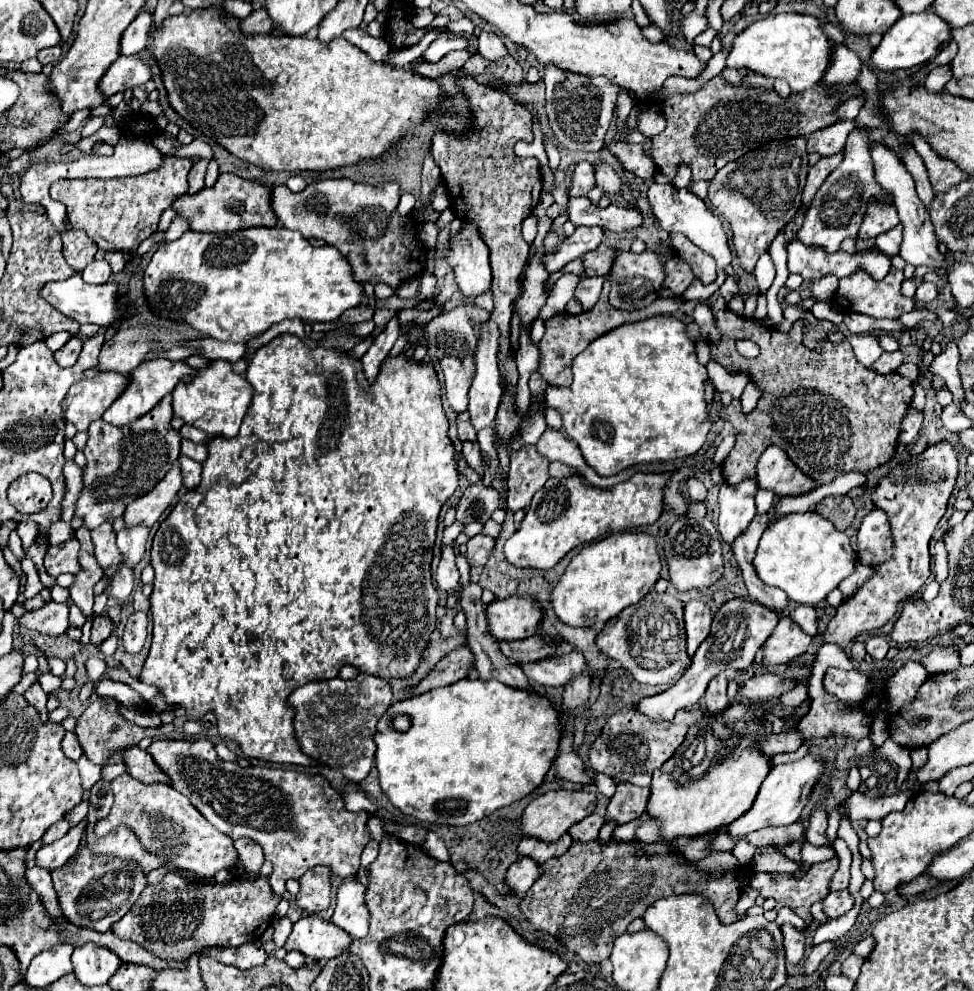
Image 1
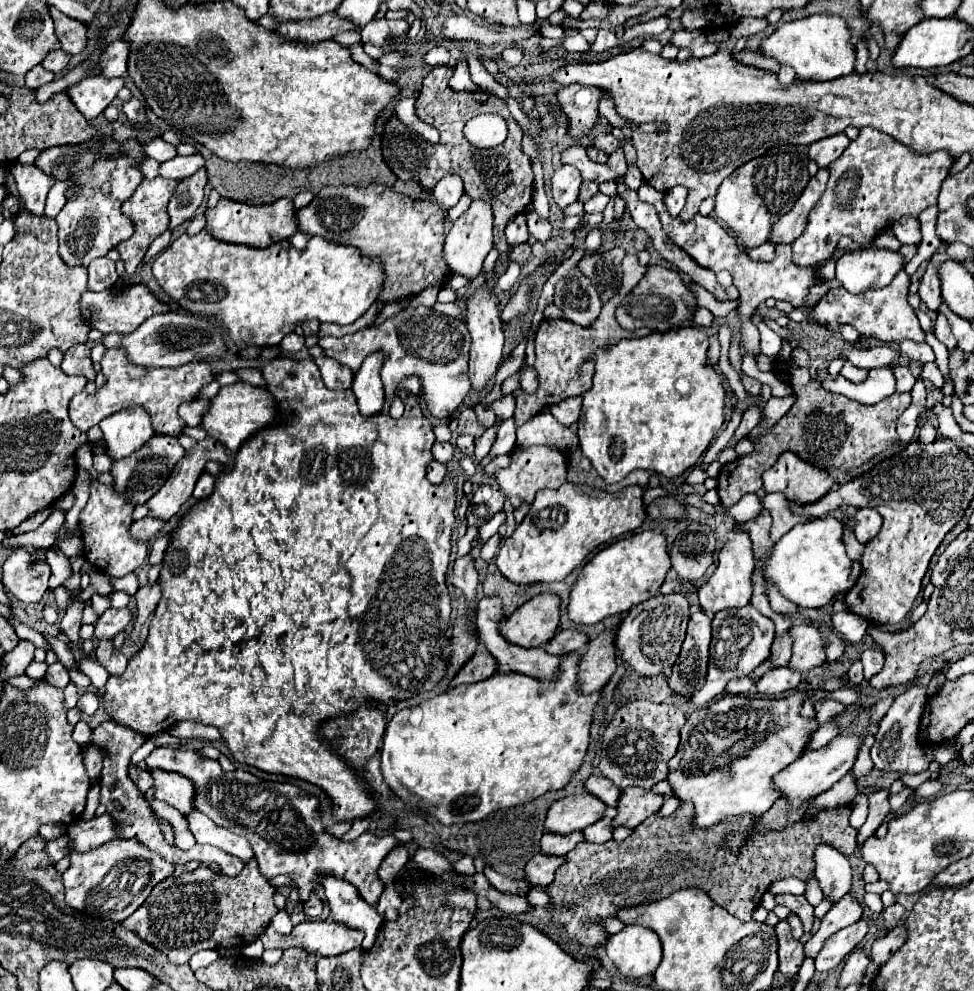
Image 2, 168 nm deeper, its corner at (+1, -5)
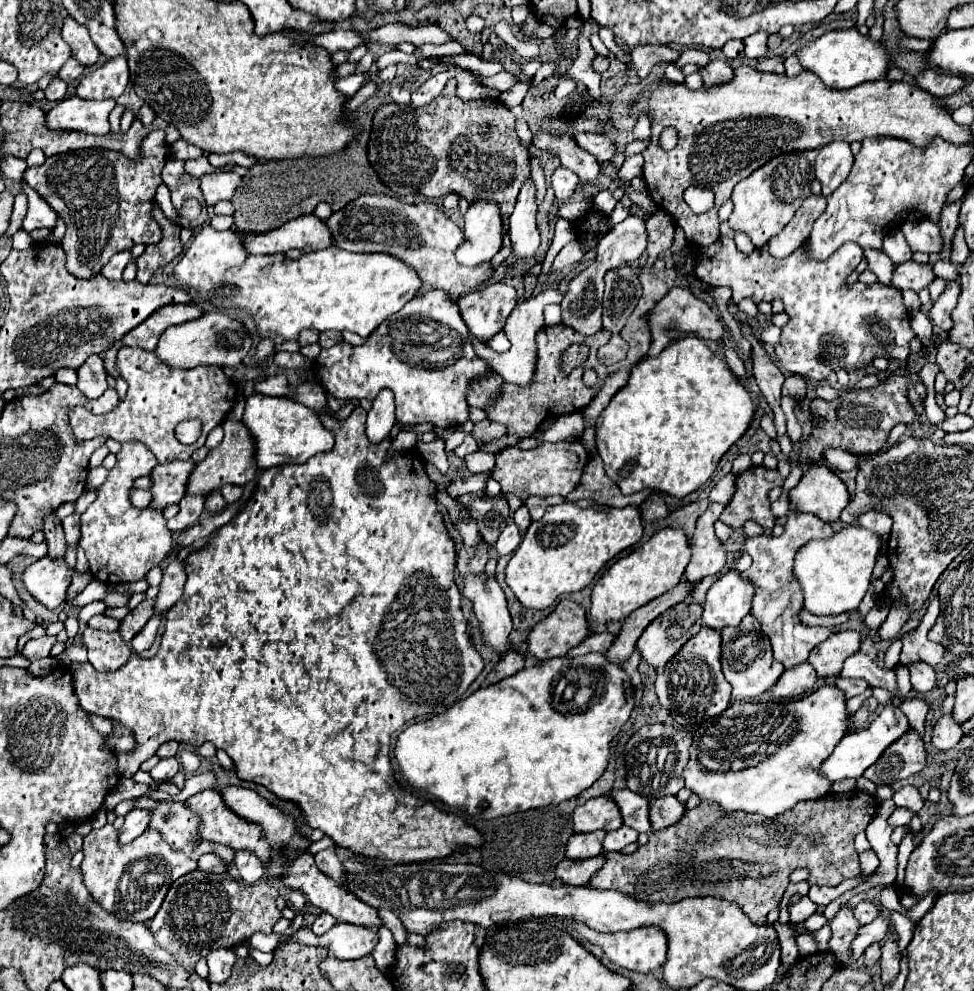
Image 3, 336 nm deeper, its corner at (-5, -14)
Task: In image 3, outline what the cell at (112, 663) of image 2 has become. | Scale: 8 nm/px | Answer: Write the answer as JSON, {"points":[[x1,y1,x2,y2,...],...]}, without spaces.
{"points":[[86,629,82,641,88,649,88,661,98,671,116,671,120,669,130,655,128,643,120,637,120,633,106,633,96,629]]}

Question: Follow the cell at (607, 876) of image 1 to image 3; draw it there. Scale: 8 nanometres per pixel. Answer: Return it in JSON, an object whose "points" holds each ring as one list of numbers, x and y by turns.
{"points":[[854,789,850,793,832,793,832,795,826,795,818,801,802,801,798,803,794,809,782,813,782,815,776,815,772,819,766,819,766,817,760,817,760,815,750,815,750,813,728,813,724,811,718,803,710,803,710,801,702,801,698,807,690,809,684,813,684,817,676,823,676,825,670,825,666,829,660,829,660,831,650,831,650,839,646,845,642,845,636,853,632,855,624,855,624,853,608,853,608,851,602,851,602,855,606,855,606,863,602,867,602,871,598,871,598,875,594,875,594,879,590,881,590,887,596,887,596,889,614,889,614,891,622,891,626,895,632,895,632,897,644,897,644,901,666,901,666,903,672,903,672,901,680,901,680,899,686,899,686,897,718,897,718,899,726,899,726,901,734,901,738,903,744,913,750,917,752,923,756,925,766,925,766,917,770,913,770,909,774,909,780,901,782,901,782,895,790,883,790,873,798,867,808,867,812,871,812,877,810,877,810,883,816,883,816,885,840,885,844,879,854,879,858,873,860,873,860,861,858,861,858,853,854,849,854,837,864,831,868,827,868,823,872,821,872,817,876,815,876,807,878,807,878,799,866,791,860,791,860,789]]}

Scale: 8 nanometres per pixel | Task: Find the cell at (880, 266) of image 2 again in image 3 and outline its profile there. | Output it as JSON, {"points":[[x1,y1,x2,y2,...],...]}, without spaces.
{"points":[[906,261,906,263,896,267,892,285,900,291,904,291,904,289,920,291,920,289,928,287,934,279,936,279,936,275,934,275,930,263,922,265,922,263,916,263,916,261]]}

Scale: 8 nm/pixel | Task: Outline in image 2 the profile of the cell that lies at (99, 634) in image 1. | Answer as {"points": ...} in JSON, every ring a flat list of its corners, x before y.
{"points":[[108,608,100,620,96,622,96,630,94,630,94,636,98,640,112,640,118,632,122,632,126,628,126,624,132,620,132,612,128,608]]}

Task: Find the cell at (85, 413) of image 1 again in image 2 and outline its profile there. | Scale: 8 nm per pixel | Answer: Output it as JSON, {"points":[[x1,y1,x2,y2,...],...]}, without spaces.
{"points":[[116,348,106,350,106,354,102,358,102,374,106,378,102,388,96,388,94,394,78,392,70,400,70,408,68,408,70,420,82,432,90,430,102,418,106,418,122,408,140,404,150,412,154,432,178,436,180,430,184,428,184,422,178,418,178,406,182,402,190,402,204,384,214,380,210,366,206,362,192,362,192,364,184,364,178,368,142,368,142,366,132,366,124,358,124,352,116,350]]}

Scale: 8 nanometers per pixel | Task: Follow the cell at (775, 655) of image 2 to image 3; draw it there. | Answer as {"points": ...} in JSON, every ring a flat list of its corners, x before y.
{"points":[[792,509,788,521,784,525,782,535,760,535,747,538,742,549,752,557,752,565,748,571,740,573,742,579,754,585,752,597,752,615,760,621,762,631,768,635,771,642,774,659,783,662,786,669,804,663,810,651,826,641,830,635,838,633,838,627,808,627,800,621,800,611,804,609,804,597,798,579,794,577,794,557,800,547,814,539,828,539,834,531,828,523,822,523,818,517,810,513,802,513]]}

